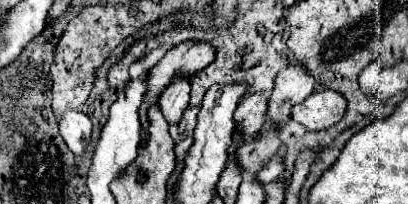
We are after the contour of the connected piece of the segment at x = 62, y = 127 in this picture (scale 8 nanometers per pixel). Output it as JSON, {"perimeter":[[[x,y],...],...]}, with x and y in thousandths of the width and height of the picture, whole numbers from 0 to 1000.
{"perimeter":[[[199,539],[154,549],[145,578],[145,657],[179,755],[203,755],[223,676],[223,588]]]}

